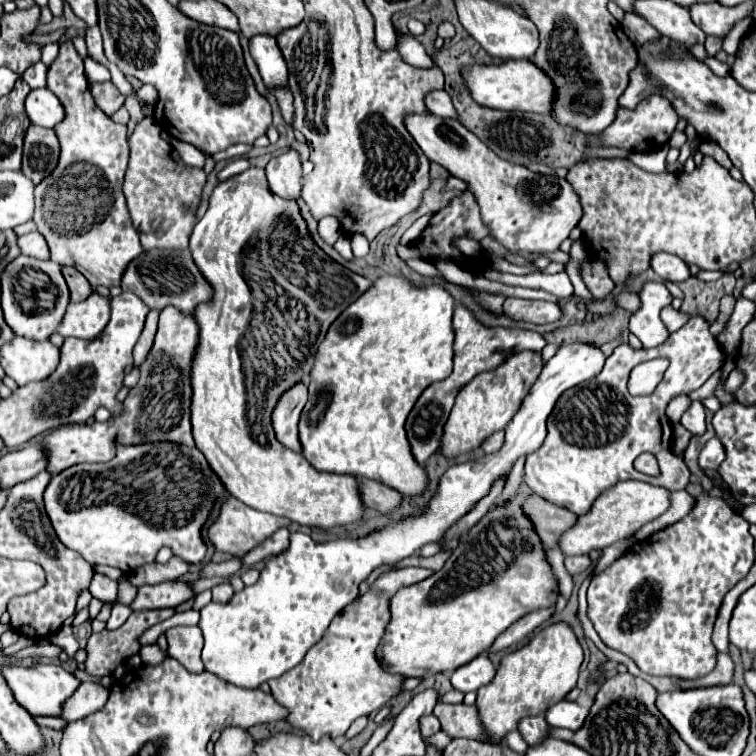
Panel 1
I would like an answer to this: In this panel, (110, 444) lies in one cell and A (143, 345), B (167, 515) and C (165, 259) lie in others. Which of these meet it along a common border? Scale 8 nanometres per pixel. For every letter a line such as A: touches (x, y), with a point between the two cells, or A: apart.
A: touches (152, 343)
B: touches (125, 445)
C: touches (179, 311)

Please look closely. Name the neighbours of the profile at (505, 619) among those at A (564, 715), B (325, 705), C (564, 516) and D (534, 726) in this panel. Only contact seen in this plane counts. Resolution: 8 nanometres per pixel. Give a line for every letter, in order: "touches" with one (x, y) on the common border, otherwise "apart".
A: apart
B: touches (387, 623)
C: touches (529, 520)
D: apart

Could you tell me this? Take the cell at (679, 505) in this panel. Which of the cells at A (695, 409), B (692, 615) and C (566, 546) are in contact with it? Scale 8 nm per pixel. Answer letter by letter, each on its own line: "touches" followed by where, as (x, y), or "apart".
A: apart
B: touches (672, 523)
C: touches (655, 518)

